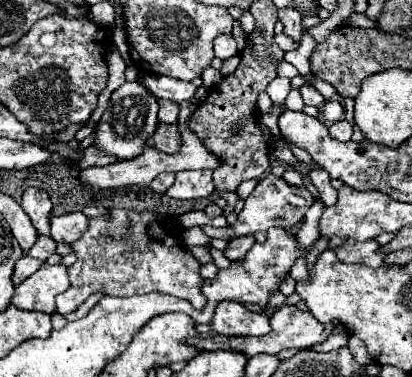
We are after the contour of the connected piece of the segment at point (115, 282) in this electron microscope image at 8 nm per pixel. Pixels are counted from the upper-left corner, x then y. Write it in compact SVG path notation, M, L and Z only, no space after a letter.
M109 210L109 218L89 220L89 230L71 244L77 262L69 266L69 290L57 296L57 312L69 314L81 306L91 294L103 292L113 297L129 297L149 292L165 293L189 300L201 310L206 298L201 292L199 262L183 252L179 228L167 218L151 212Z

